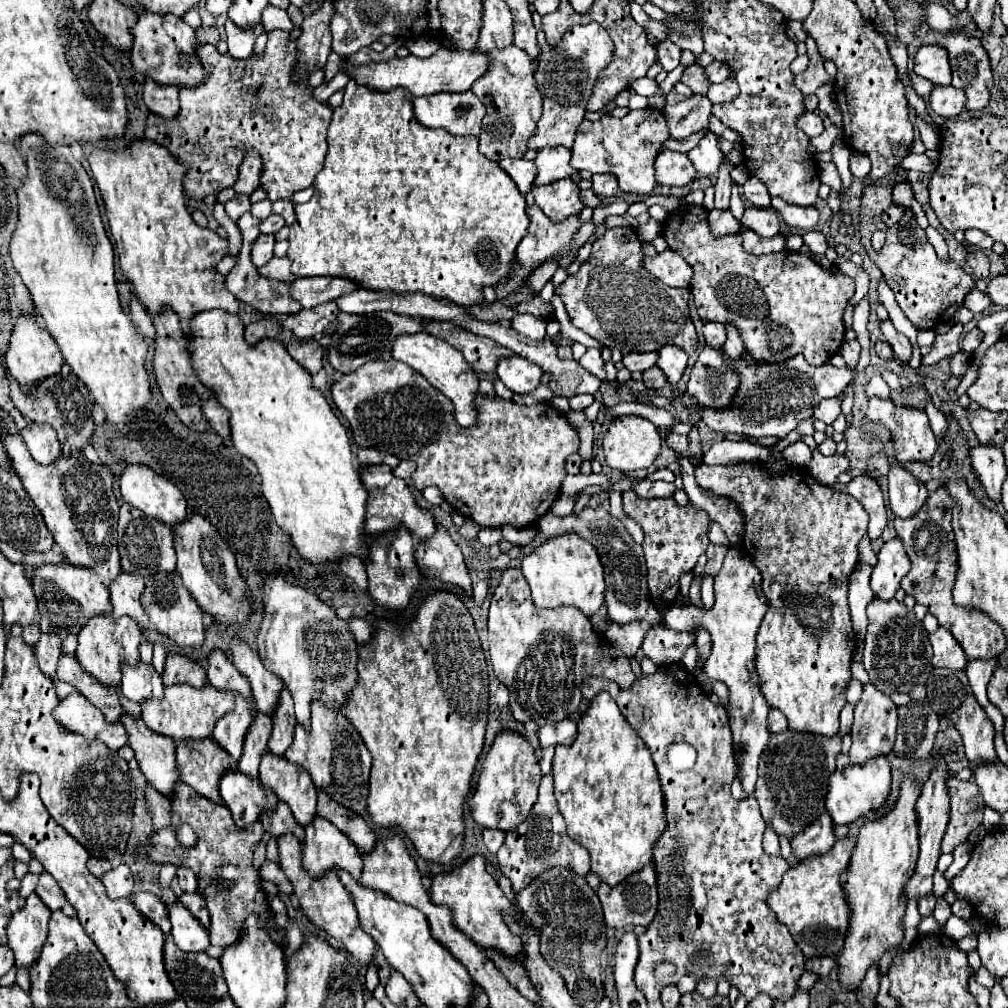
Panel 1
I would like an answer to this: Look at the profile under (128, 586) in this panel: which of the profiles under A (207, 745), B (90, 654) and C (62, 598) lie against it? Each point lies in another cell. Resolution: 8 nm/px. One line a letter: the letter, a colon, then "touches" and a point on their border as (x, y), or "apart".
A: apart
B: touches (126, 615)
C: touches (109, 598)

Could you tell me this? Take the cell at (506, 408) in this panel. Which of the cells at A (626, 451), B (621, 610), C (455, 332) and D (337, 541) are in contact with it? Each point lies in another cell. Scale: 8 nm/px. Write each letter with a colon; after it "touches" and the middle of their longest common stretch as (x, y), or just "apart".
A: apart
B: touches (541, 516)
C: apart
D: touches (350, 436)

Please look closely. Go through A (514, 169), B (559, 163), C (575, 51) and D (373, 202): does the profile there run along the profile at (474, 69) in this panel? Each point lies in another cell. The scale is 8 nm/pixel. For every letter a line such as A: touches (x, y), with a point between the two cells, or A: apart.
A: apart
B: apart
C: apart
D: touches (381, 90)

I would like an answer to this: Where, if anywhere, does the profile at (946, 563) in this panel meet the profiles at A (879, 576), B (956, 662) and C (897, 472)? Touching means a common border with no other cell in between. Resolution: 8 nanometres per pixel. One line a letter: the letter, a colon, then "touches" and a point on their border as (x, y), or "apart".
A: touches (907, 556)
B: touches (955, 640)
C: touches (917, 511)

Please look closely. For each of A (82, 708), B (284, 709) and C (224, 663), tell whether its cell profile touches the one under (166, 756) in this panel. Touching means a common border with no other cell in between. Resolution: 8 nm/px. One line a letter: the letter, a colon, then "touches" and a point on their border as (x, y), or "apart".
A: touches (125, 730)
B: apart
C: apart

